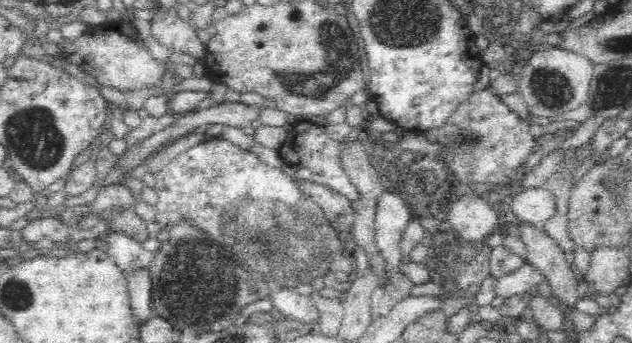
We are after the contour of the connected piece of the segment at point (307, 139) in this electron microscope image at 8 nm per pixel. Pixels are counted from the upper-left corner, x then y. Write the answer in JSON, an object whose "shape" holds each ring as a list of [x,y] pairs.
{"shape":[[[296,120],[294,124],[290,124],[286,128],[286,140],[280,148],[280,156],[282,156],[282,162],[290,168],[308,168],[312,172],[312,184],[322,184],[322,186],[328,186],[340,194],[344,194],[348,200],[356,202],[358,200],[358,188],[352,186],[352,182],[348,180],[346,172],[344,172],[344,166],[342,166],[342,146],[340,142],[332,140],[326,132],[324,126],[314,126],[310,122],[304,122],[304,120]]]}

